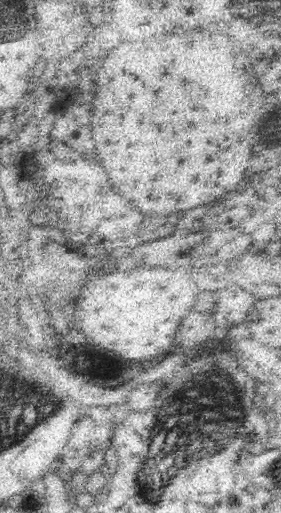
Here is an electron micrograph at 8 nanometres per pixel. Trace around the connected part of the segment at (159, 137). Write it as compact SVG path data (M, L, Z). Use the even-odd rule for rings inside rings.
M191 30L191 32L185 32L185 34L181 34L181 32L177 32L177 34L163 34L163 36L159 36L159 38L153 38L153 40L137 40L137 42L127 42L127 44L117 44L105 58L103 58L103 62L101 62L101 68L97 70L97 84L95 84L95 100L93 100L93 128L94 128L94 146L95 146L95 158L97 160L101 160L101 158L97 158L97 154L101 154L103 156L103 162L105 162L105 170L109 172L109 176L115 180L115 186L121 190L121 192L125 192L134 207L137 207L141 210L149 210L153 213L160 214L172 214L177 212L188 211L187 208L193 209L193 206L199 206L199 204L203 204L203 202L211 202L213 198L217 198L217 196L223 196L227 190L229 190L229 186L235 186L243 176L245 176L245 172L247 172L247 168L250 168L249 164L251 162L251 156L253 156L253 146L256 140L256 132L259 128L262 127L261 123L261 113L265 110L263 104L259 104L259 102L263 102L263 90L260 84L260 79L257 78L257 72L255 72L255 68L251 66L252 62L249 56L243 52L243 47L239 46L239 44L235 44L236 38L228 31L223 30L221 32L217 31L202 31L202 30Z

